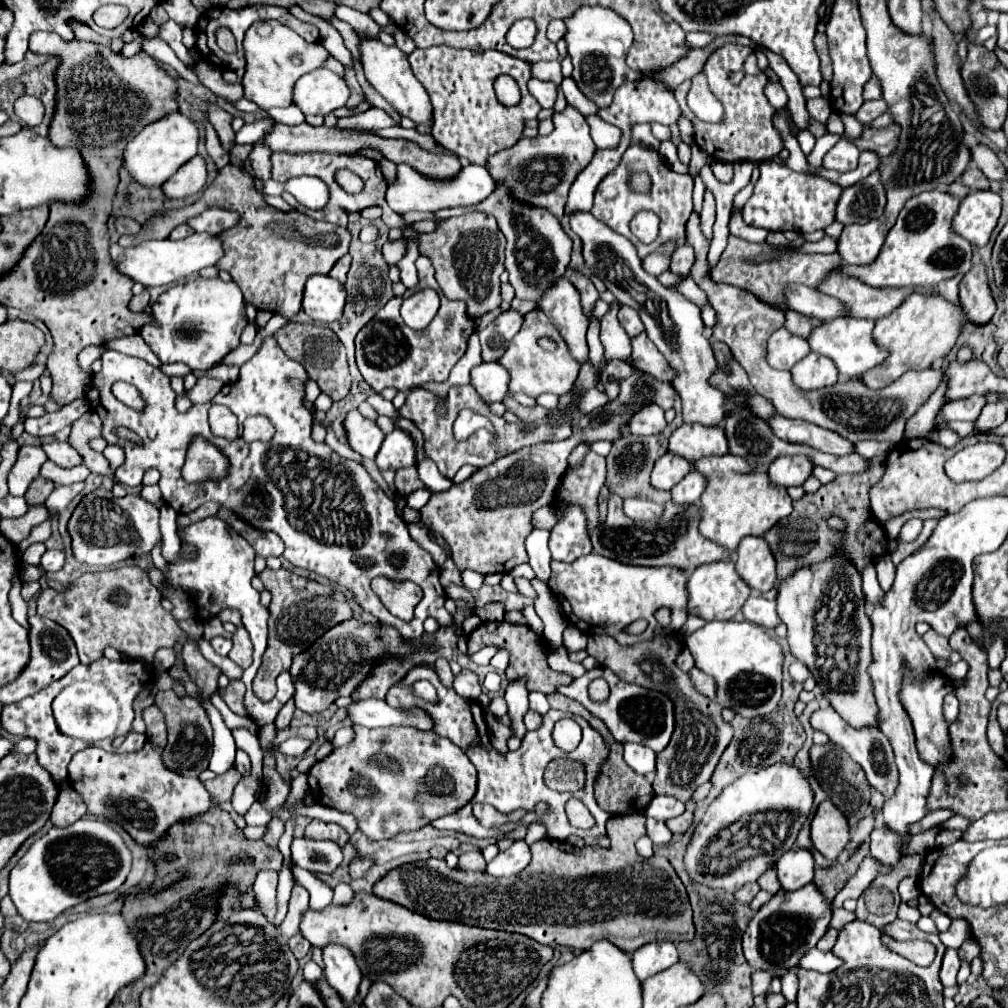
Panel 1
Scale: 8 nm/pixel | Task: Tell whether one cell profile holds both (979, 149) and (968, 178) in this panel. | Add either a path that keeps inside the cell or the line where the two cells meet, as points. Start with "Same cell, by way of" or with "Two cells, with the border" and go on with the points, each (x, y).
Two cells, with the border (971, 163), (974, 163), (984, 173), (984, 176), (987, 176), (989, 178), (989, 181), (991, 181)

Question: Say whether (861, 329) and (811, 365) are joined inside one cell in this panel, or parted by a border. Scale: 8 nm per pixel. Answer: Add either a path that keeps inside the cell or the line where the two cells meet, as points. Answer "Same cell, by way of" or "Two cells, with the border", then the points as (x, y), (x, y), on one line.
Two cells, with the border (811, 351), (815, 352), (817, 355), (822, 355), (832, 360), (832, 362), (836, 365), (836, 368), (838, 369), (839, 378)

